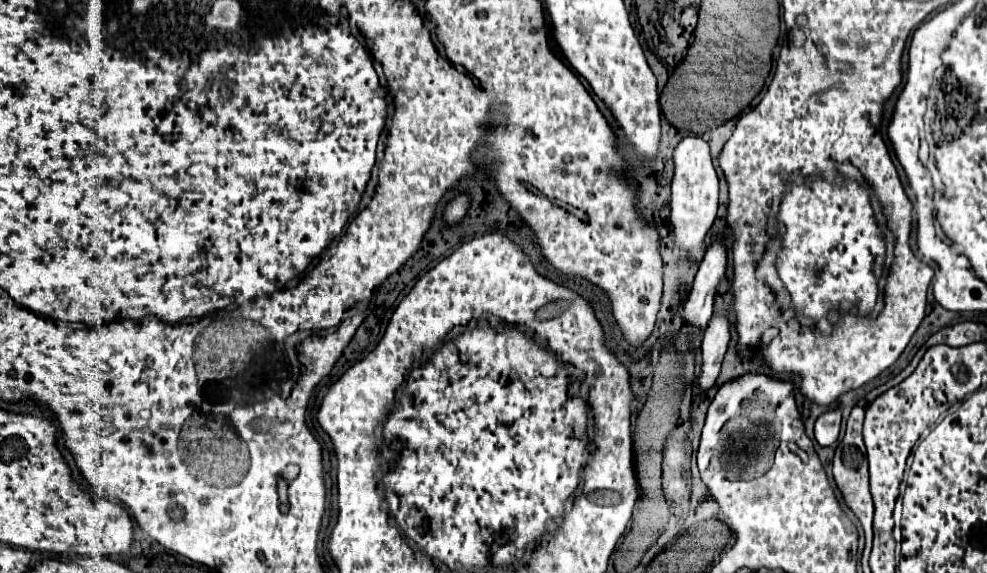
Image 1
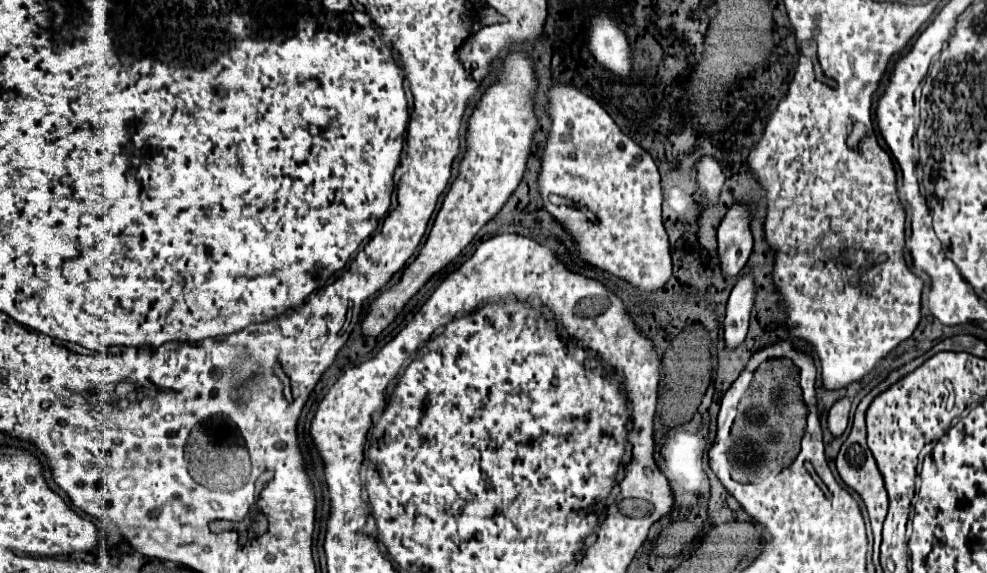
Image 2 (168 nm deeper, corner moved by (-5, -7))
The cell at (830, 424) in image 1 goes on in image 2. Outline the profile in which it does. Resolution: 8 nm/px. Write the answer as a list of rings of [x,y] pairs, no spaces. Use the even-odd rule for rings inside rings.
[[[840,398],[828,414],[828,428],[832,432],[832,436],[842,436],[842,432],[848,426],[848,416],[850,416],[850,400],[848,398]]]

